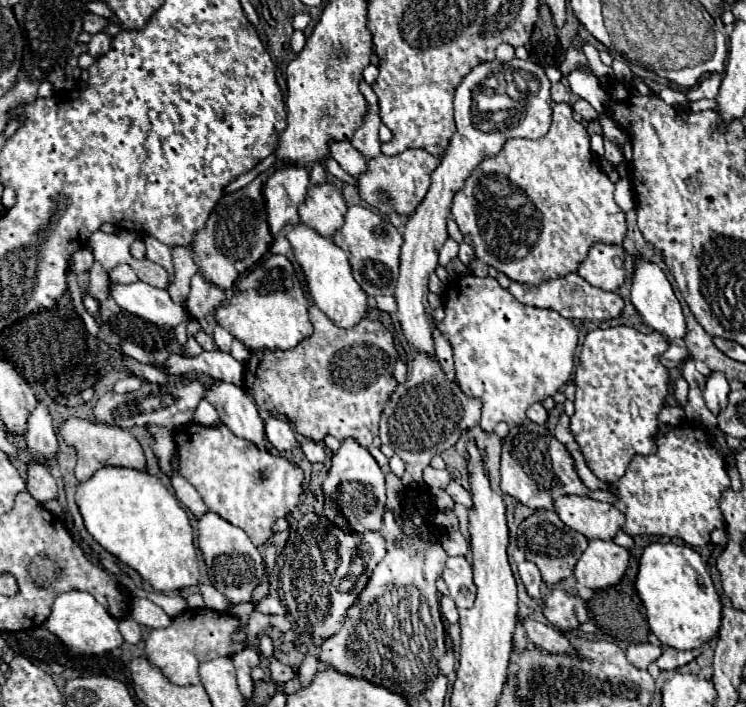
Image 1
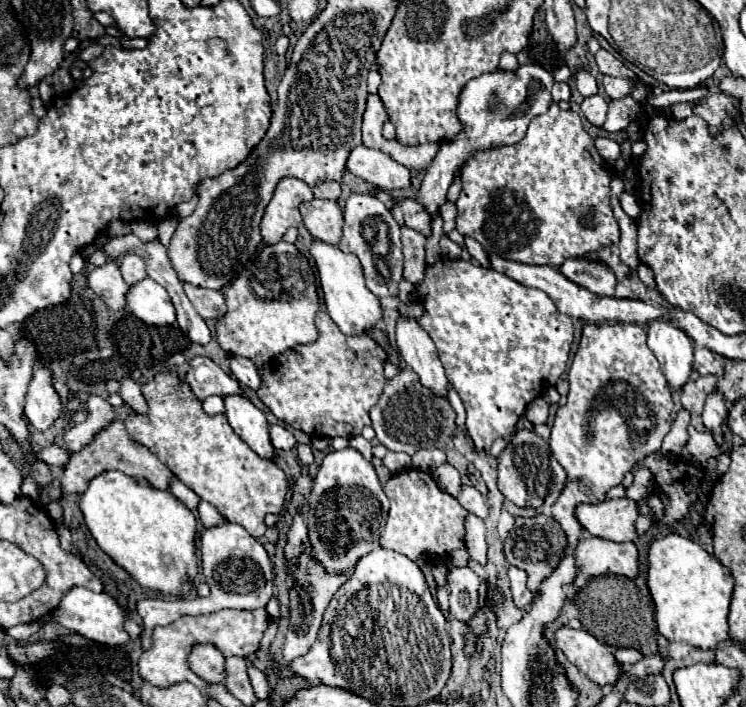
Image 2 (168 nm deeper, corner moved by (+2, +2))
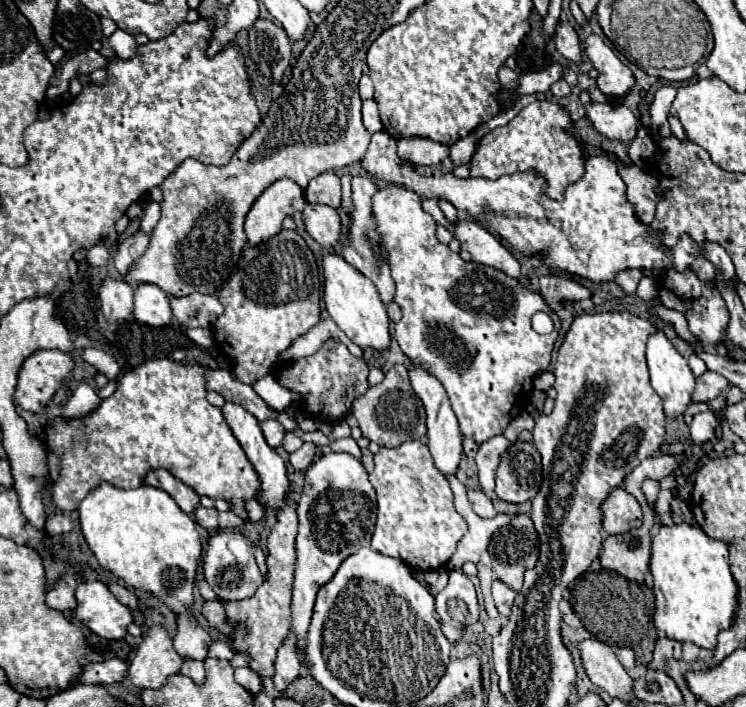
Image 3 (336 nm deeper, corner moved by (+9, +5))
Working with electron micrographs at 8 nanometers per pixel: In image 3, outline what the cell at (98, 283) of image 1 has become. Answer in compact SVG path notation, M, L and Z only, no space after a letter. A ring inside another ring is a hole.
M92 246L88 250L88 262L92 266L106 266L108 258L110 258L110 252L104 246Z

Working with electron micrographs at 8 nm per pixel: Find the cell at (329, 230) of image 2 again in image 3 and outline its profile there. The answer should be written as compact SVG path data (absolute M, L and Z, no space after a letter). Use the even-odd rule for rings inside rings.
M306 204L304 208L304 222L308 234L326 248L334 248L342 236L342 222L334 208L324 204Z

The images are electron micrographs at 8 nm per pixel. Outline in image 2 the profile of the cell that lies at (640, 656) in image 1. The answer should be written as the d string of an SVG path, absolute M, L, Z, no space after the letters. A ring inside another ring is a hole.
M621 647L621 649L615 651L615 659L619 663L623 663L623 665L633 665L633 663L637 663L637 661L643 659L643 653L637 651L637 649L625 649L625 647Z

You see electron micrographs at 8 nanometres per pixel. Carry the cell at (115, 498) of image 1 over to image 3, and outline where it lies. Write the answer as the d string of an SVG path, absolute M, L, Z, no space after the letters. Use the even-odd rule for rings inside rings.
M102 482L98 488L88 492L78 512L82 534L102 568L122 578L128 586L160 598L176 614L176 652L184 658L204 660L212 638L190 612L194 604L196 568L202 556L194 520L178 508L170 494L146 484L134 490L122 490Z

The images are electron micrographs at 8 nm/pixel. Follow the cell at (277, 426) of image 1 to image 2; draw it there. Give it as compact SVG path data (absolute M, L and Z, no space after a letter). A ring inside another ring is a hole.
M271 425L269 427L269 435L271 435L271 443L273 443L275 449L289 451L297 443L295 437L293 437L293 433L285 425Z

